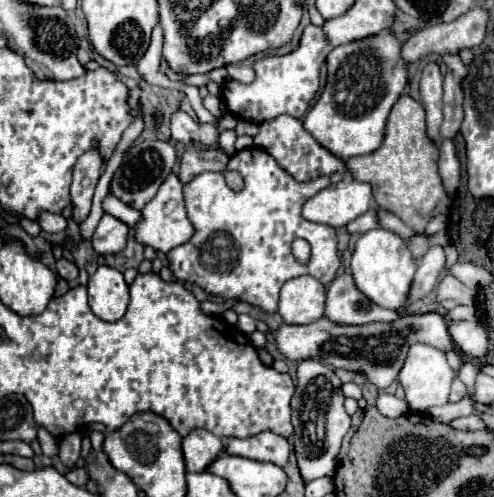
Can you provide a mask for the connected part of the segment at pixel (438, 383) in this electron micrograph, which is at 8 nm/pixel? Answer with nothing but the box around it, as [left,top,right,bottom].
[399,343,455,413]

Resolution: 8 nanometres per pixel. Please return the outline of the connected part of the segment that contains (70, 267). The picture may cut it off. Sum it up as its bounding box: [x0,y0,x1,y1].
[57,259,77,281]

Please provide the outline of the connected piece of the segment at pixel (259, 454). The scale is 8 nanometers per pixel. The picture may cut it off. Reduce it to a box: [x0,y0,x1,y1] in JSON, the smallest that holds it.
[225,431,289,465]

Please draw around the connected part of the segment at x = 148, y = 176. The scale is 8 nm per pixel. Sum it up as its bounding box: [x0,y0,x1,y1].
[111,139,177,209]

